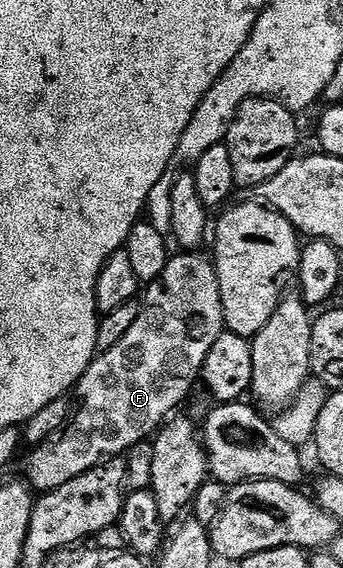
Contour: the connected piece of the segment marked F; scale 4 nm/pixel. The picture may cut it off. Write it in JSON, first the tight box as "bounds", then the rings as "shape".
{"bounds":[23,250,225,493],"shape":[[[183,250],[178,254],[180,256],[172,255],[159,277],[152,284],[146,285],[141,296],[137,322],[133,322],[131,329],[125,333],[125,338],[121,338],[121,342],[117,342],[113,350],[99,352],[75,385],[73,415],[67,425],[57,430],[57,434],[50,436],[43,444],[30,449],[31,453],[23,464],[23,472],[27,475],[26,483],[36,493],[57,490],[65,486],[65,482],[73,482],[73,478],[85,474],[90,468],[100,467],[106,461],[103,460],[106,456],[122,457],[130,453],[135,445],[151,438],[147,436],[153,435],[155,431],[156,435],[172,415],[170,412],[186,402],[191,387],[202,377],[205,354],[209,354],[213,342],[217,342],[217,338],[225,330],[221,286],[215,261],[210,255],[202,256],[204,253],[199,250]]]}

